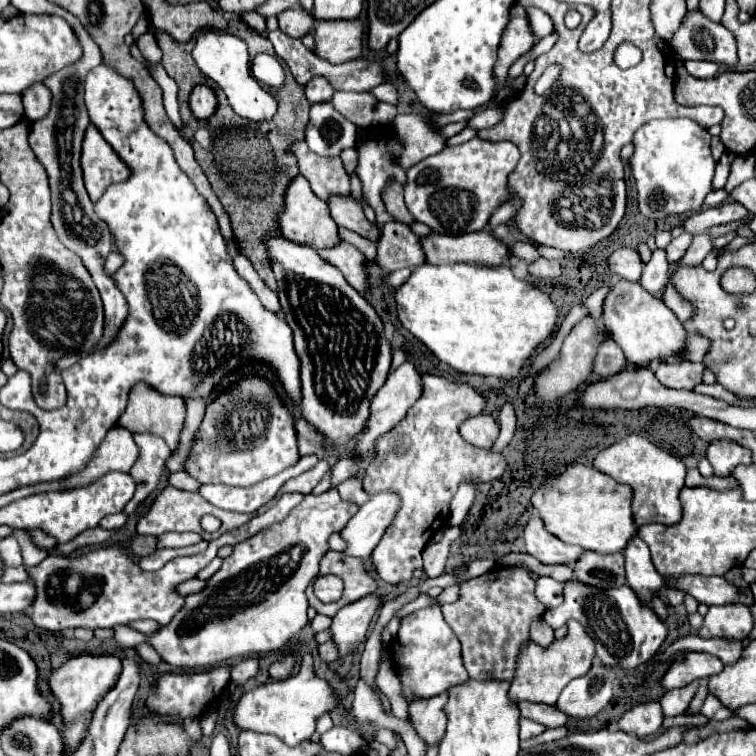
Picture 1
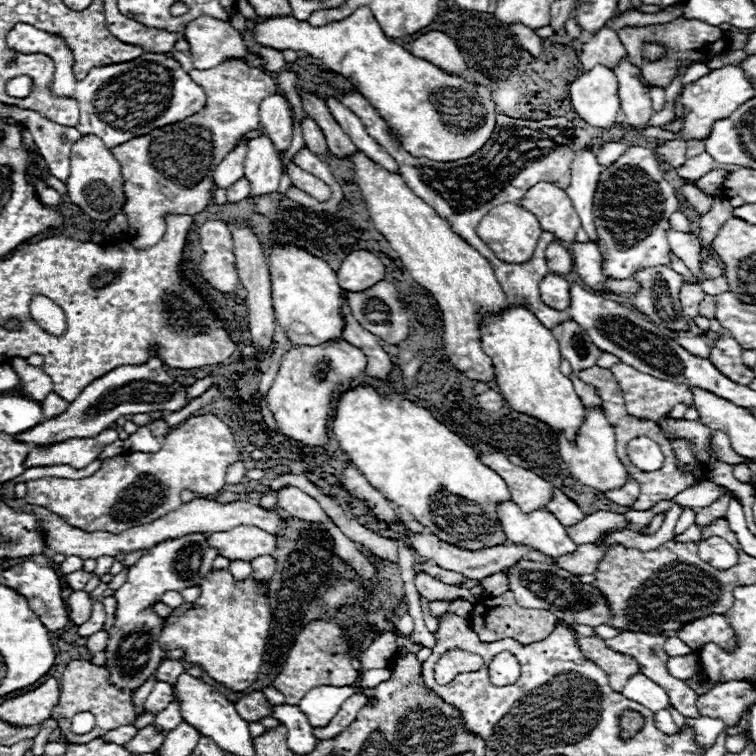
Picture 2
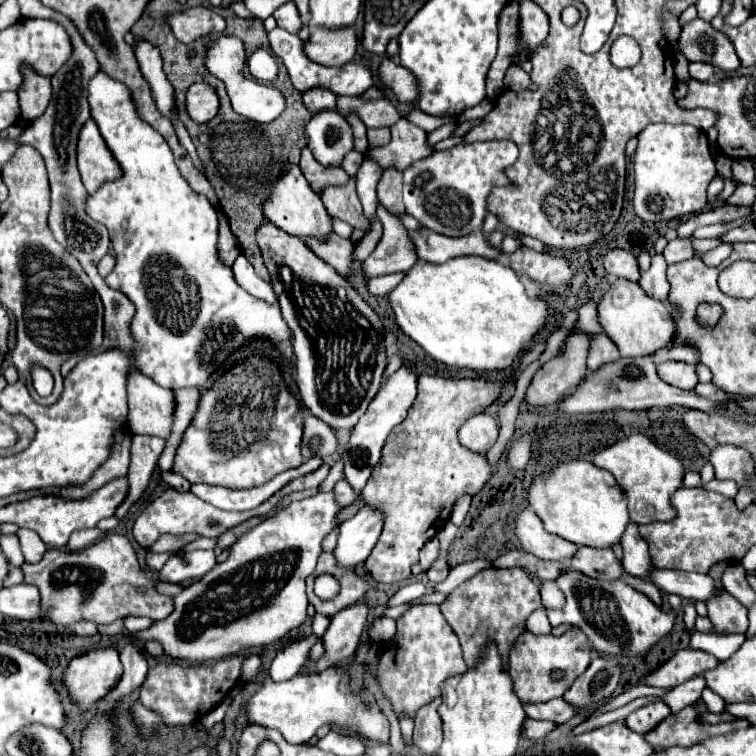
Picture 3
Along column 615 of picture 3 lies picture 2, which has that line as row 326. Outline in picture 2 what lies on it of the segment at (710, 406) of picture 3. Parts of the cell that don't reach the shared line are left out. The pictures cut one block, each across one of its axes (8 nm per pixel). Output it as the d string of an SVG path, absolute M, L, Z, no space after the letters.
M382 280L364 292L348 292L352 316L360 326L388 344L400 344L408 332L408 314L394 284Z

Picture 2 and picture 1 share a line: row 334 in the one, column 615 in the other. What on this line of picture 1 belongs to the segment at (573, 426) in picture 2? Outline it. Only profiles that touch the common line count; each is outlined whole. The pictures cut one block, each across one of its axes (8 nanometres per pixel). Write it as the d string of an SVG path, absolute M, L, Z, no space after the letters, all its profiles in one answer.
M574 464L550 486L540 486L532 496L532 506L540 512L546 530L566 544L578 544L584 550L600 554L616 554L626 548L636 536L632 518L632 490L626 484L614 482L610 476L592 466Z

